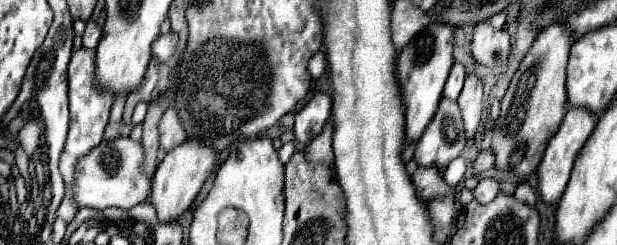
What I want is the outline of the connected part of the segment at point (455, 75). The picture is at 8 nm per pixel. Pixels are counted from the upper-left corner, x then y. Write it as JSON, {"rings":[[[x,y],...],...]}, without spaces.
{"rings":[[[454,64],[452,70],[450,70],[450,76],[446,80],[446,86],[444,86],[444,96],[450,98],[450,100],[456,100],[460,90],[462,90],[462,84],[464,84],[464,78],[466,78],[466,70],[462,64]]]}

